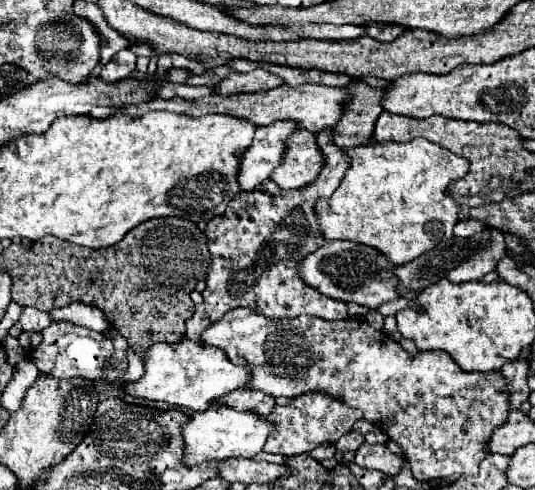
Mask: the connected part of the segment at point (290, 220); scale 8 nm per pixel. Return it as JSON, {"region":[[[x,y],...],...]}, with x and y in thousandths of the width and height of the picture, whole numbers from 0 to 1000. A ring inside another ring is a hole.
{"region":[[[621,259],[602,263],[591,280],[594,296],[602,296],[602,312],[609,312],[609,345],[602,345],[587,378],[535,390],[497,365],[479,386],[452,390],[437,402],[422,435],[389,455],[381,476],[396,516],[396,549],[385,569],[385,590],[378,594],[381,618],[366,622],[363,647],[348,655],[348,688],[355,696],[374,700],[378,680],[441,627],[460,627],[497,647],[583,643],[613,655],[650,647],[647,618],[609,606],[594,590],[572,582],[561,565],[568,524],[609,496],[587,418],[594,406],[617,402],[632,386],[647,345],[654,341],[654,316],[639,300],[624,296]]]}

